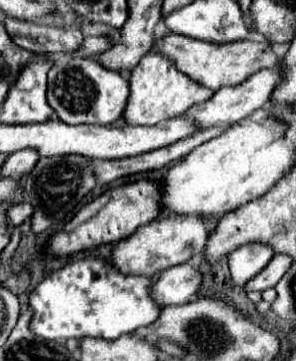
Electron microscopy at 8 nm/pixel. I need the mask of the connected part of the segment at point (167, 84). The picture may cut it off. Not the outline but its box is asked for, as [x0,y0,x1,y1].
[123,51,215,125]

